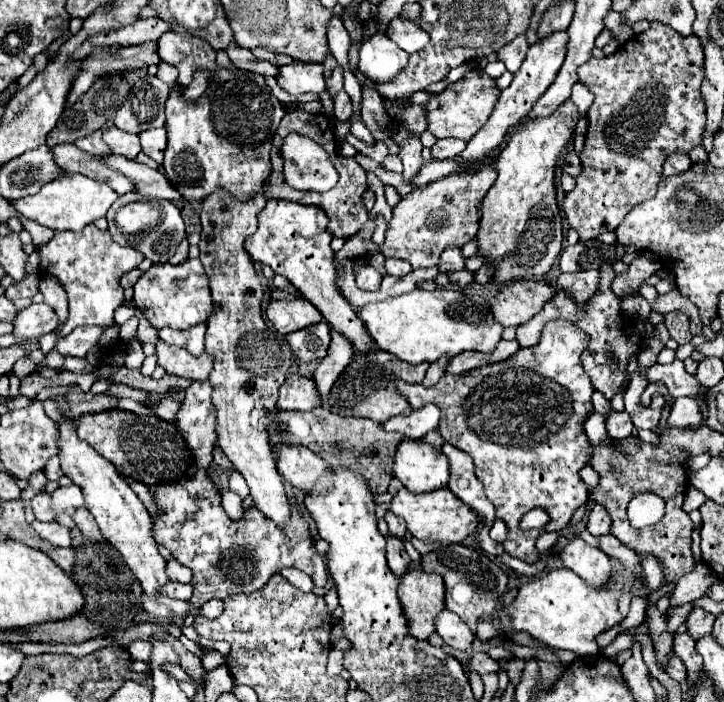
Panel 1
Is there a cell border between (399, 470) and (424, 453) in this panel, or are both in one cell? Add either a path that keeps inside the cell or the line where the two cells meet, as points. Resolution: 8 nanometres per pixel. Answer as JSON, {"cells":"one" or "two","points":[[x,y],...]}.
{"cells":"one","points":[[416,469]]}

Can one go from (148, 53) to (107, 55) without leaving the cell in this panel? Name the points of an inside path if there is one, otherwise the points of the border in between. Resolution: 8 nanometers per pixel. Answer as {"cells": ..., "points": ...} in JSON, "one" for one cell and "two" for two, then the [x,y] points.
{"cells":"one","points":[[126,61]]}

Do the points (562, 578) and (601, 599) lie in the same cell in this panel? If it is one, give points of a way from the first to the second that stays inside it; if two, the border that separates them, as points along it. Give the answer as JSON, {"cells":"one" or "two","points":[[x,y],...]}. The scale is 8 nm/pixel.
{"cells":"one","points":[[578,599]]}

